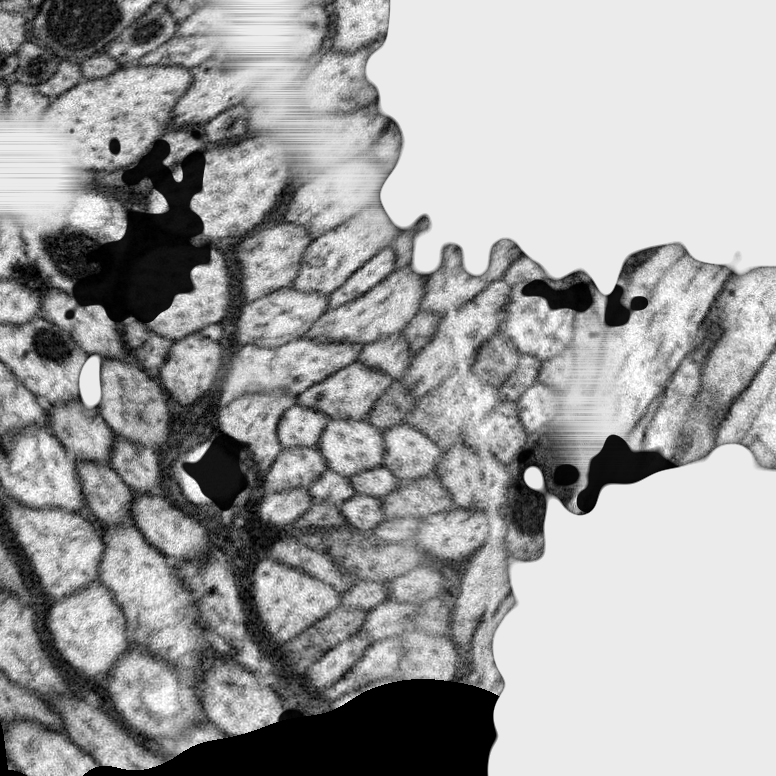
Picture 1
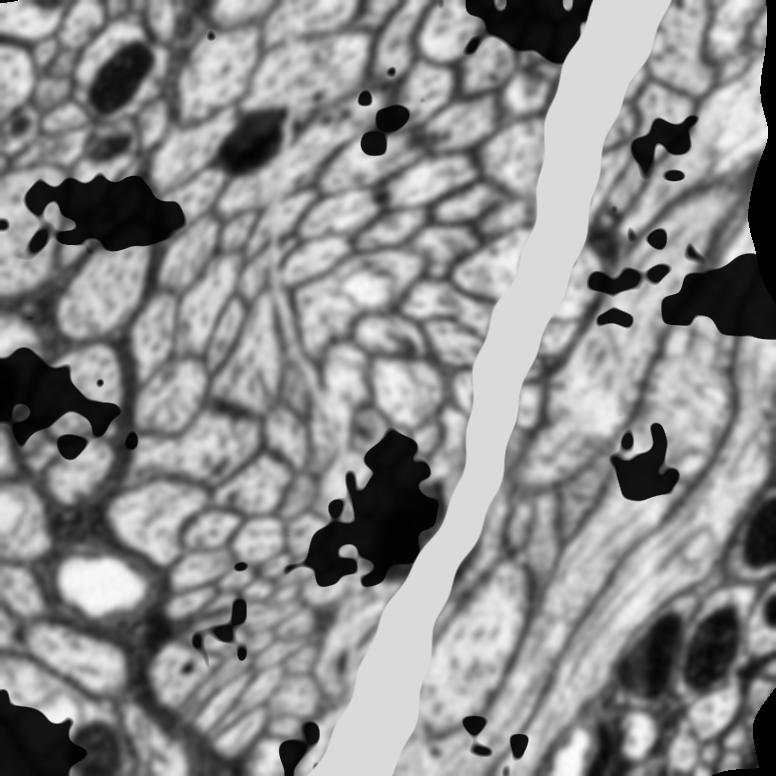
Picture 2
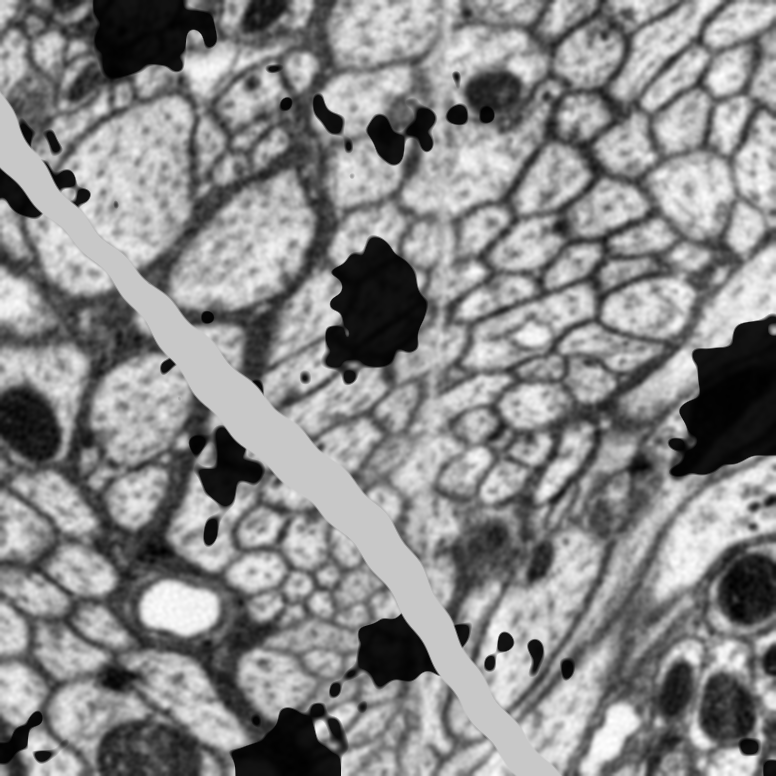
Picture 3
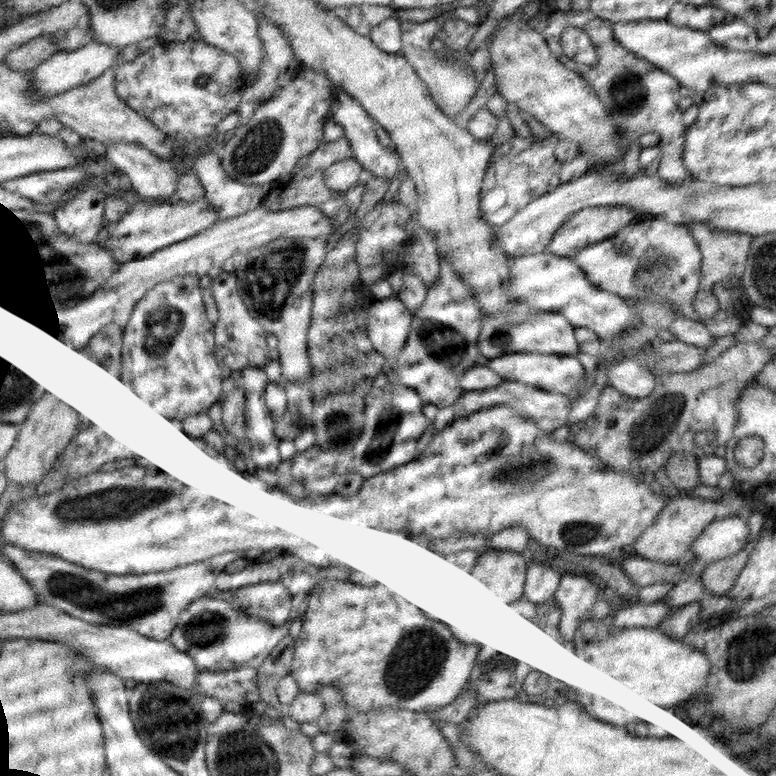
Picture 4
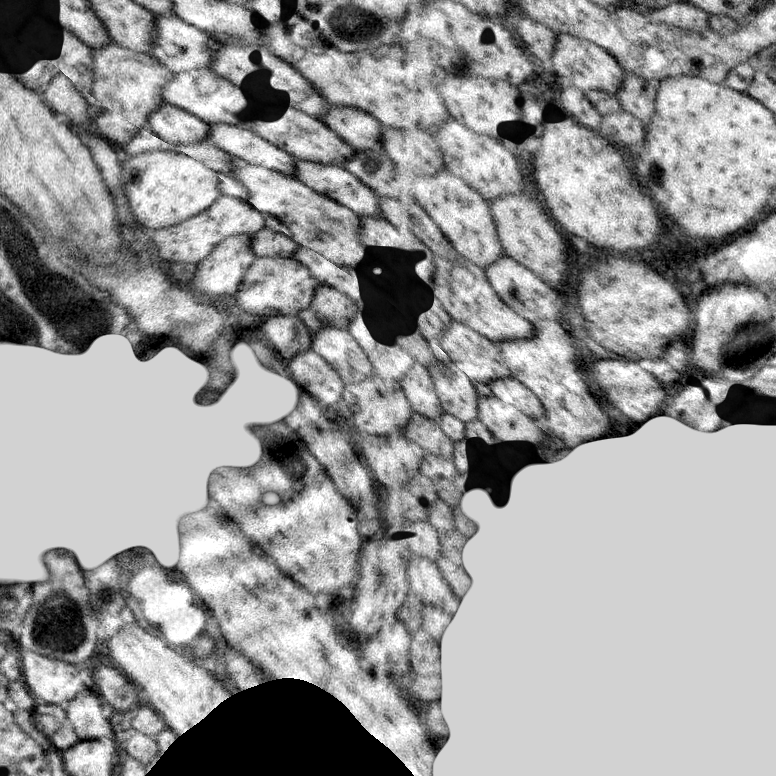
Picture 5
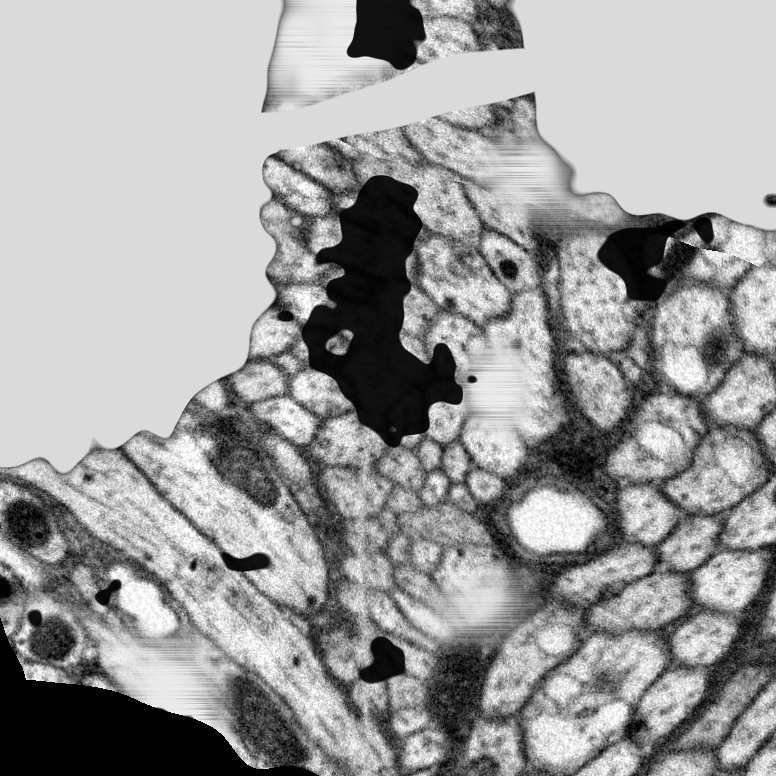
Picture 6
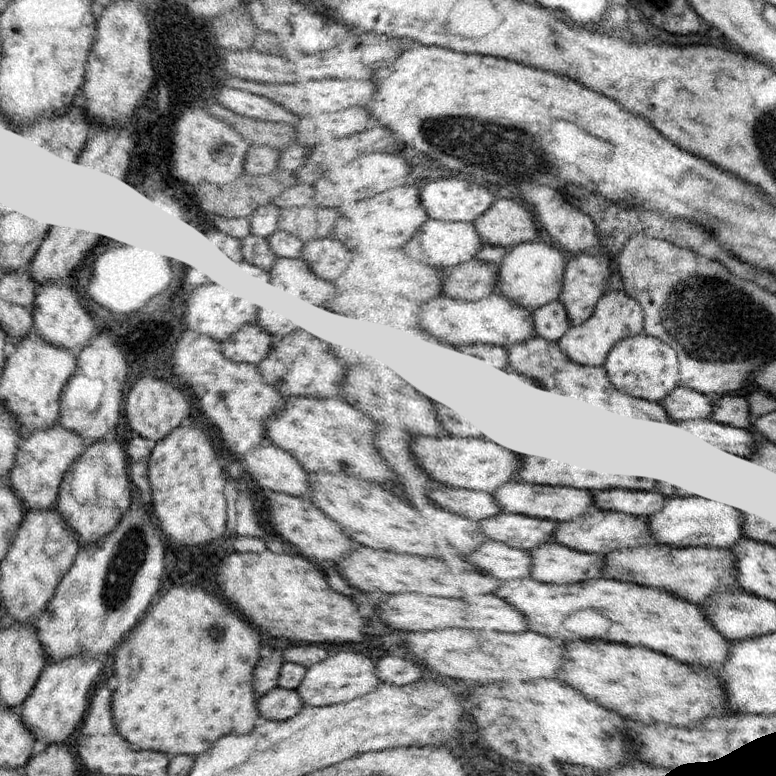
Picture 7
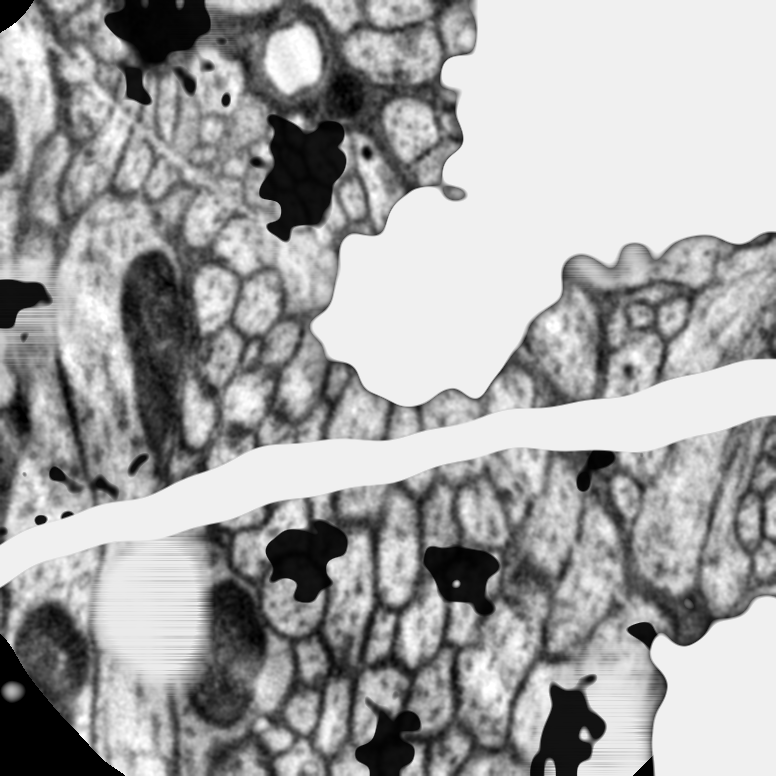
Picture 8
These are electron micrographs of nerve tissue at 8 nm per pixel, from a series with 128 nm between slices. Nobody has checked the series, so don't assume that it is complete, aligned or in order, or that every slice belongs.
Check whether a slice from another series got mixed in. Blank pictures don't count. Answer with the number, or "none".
4

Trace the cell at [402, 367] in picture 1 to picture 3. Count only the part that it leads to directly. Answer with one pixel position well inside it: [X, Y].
[395, 411]

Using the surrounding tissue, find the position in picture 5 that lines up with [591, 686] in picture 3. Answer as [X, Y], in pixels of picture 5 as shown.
[215, 586]

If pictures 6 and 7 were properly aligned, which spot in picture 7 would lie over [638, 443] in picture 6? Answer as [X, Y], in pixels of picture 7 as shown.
[105, 393]

